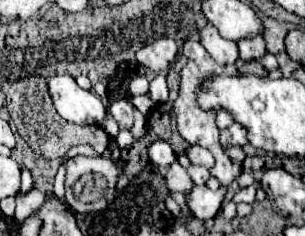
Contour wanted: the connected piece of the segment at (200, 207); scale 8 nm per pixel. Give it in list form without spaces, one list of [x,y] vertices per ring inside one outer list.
[[[193,186],[189,194],[185,194],[185,202],[189,210],[195,214],[199,220],[211,220],[217,216],[223,198],[225,198],[225,188],[221,186],[219,190],[209,190],[207,186]]]

